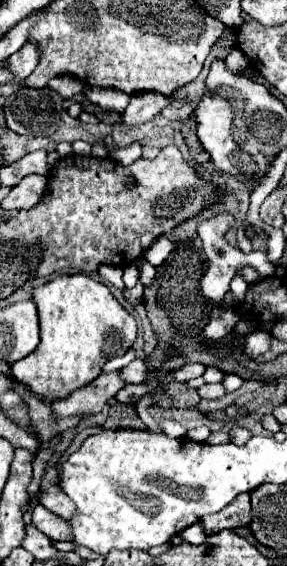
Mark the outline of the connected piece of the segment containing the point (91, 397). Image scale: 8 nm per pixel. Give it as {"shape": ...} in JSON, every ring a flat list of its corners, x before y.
{"shape":[[118,372,100,374,100,378,96,378,96,382,92,382,90,386,72,392,66,400,54,402,52,412,54,416,82,416,82,418,98,414,104,408,104,404,110,398,114,398,118,390,122,390,124,386,126,382,118,376]]}

